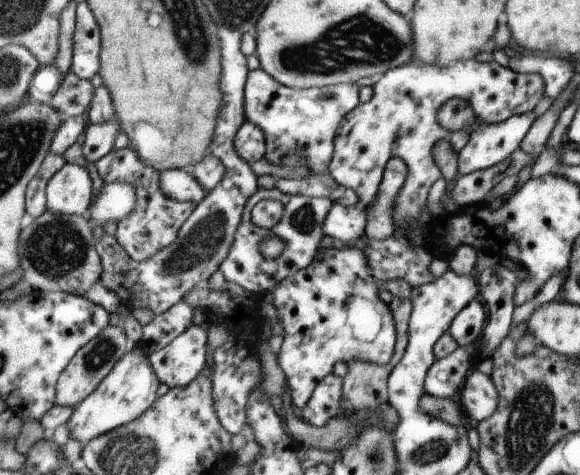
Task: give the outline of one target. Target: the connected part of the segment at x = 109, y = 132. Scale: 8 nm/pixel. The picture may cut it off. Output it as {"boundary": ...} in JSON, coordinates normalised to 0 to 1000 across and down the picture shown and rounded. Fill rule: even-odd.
{"boundary":[[[197,244],[190,257],[176,261],[147,261],[145,297],[140,303],[140,322],[148,347],[162,345],[171,333],[193,316],[200,282],[209,276],[203,248]]]}

